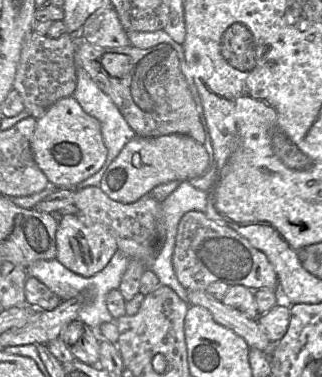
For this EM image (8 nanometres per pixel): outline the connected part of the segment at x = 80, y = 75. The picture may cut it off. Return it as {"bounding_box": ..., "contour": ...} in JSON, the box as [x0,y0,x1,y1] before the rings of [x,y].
{"bounding_box":[72,64,136,189],"contour":[[[77,64],[77,85],[72,96],[78,101],[85,113],[99,121],[103,142],[107,148],[107,158],[100,170],[78,184],[75,189],[82,189],[89,186],[99,186],[109,165],[118,156],[124,145],[135,137],[136,133],[128,125],[124,116],[120,113],[118,107],[113,103],[110,97],[97,86],[84,68],[79,64]]]}

